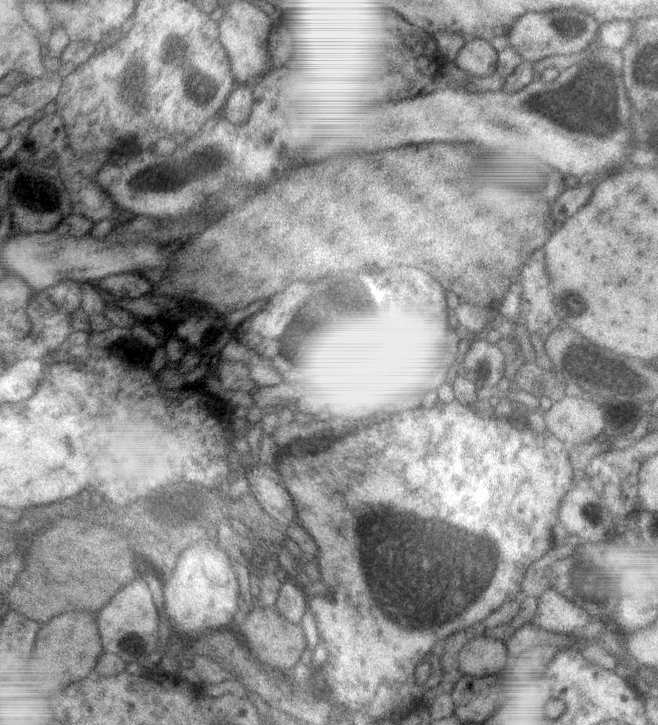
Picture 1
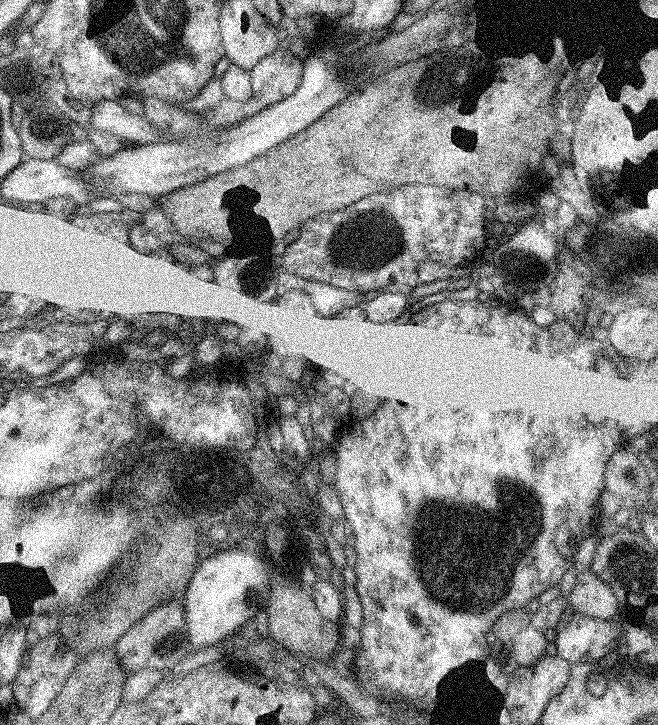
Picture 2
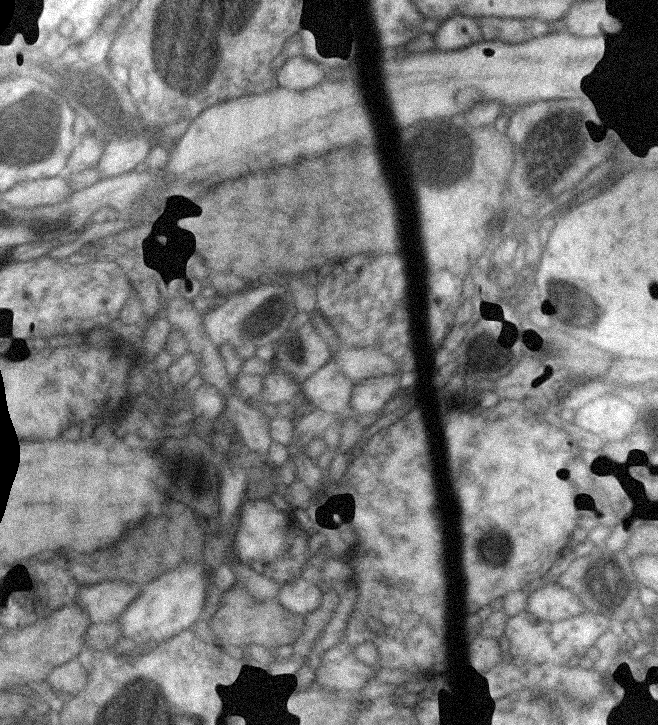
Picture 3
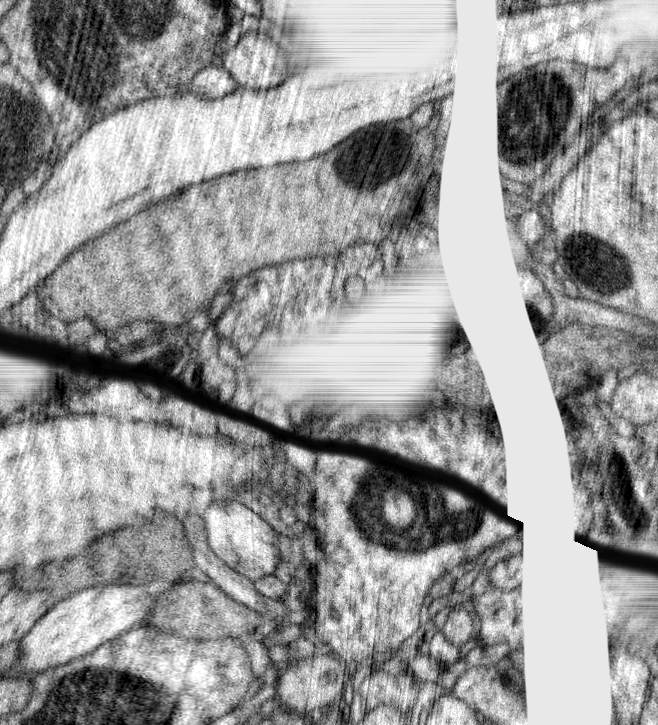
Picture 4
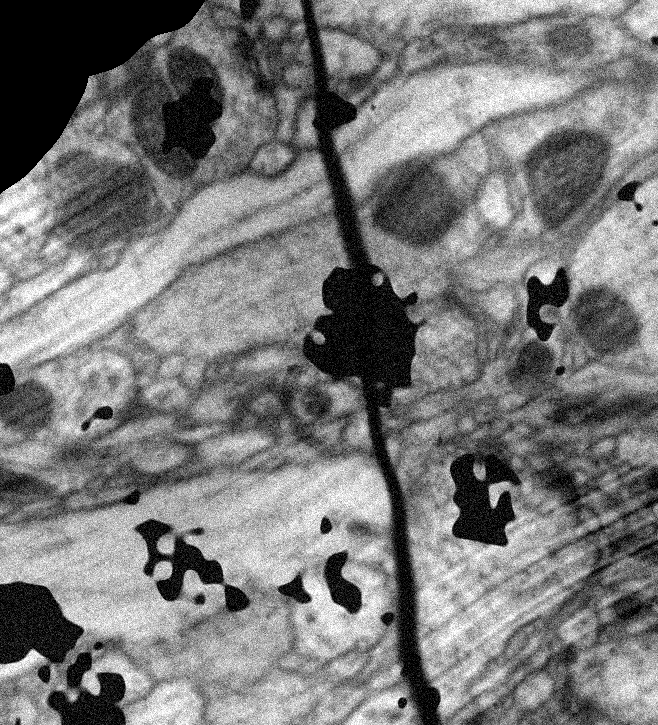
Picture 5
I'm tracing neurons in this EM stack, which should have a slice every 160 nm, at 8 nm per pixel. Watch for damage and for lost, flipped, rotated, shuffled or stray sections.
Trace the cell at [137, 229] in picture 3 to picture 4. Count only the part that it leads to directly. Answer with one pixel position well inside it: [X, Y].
[30, 315]

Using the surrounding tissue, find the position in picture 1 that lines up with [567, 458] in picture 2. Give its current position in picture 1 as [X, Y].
[536, 494]

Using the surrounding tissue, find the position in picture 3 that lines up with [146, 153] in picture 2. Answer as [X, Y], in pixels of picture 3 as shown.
[190, 163]

